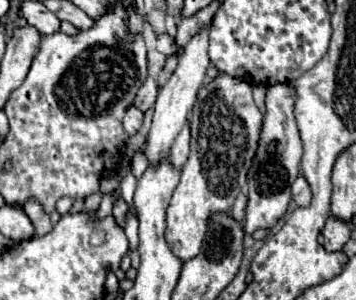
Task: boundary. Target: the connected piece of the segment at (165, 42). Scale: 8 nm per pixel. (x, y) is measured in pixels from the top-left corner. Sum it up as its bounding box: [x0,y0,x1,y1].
[157,33,179,57]

